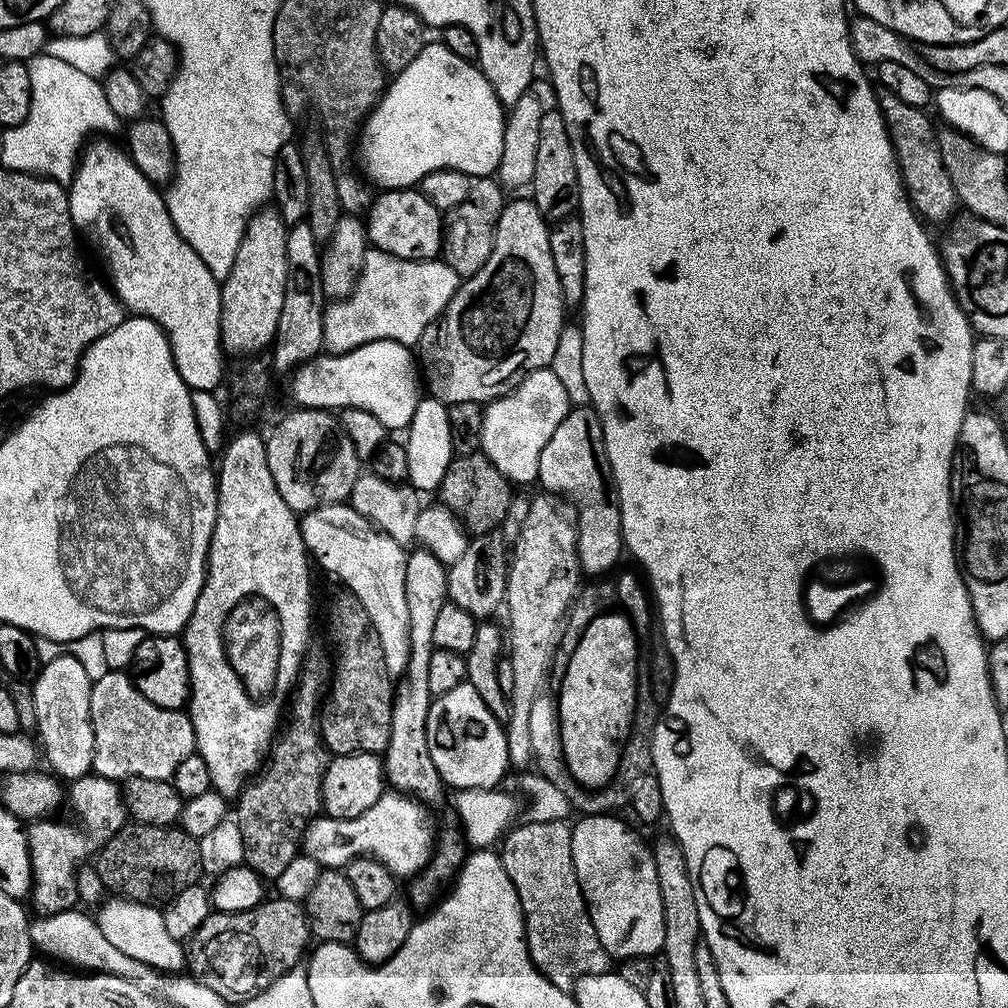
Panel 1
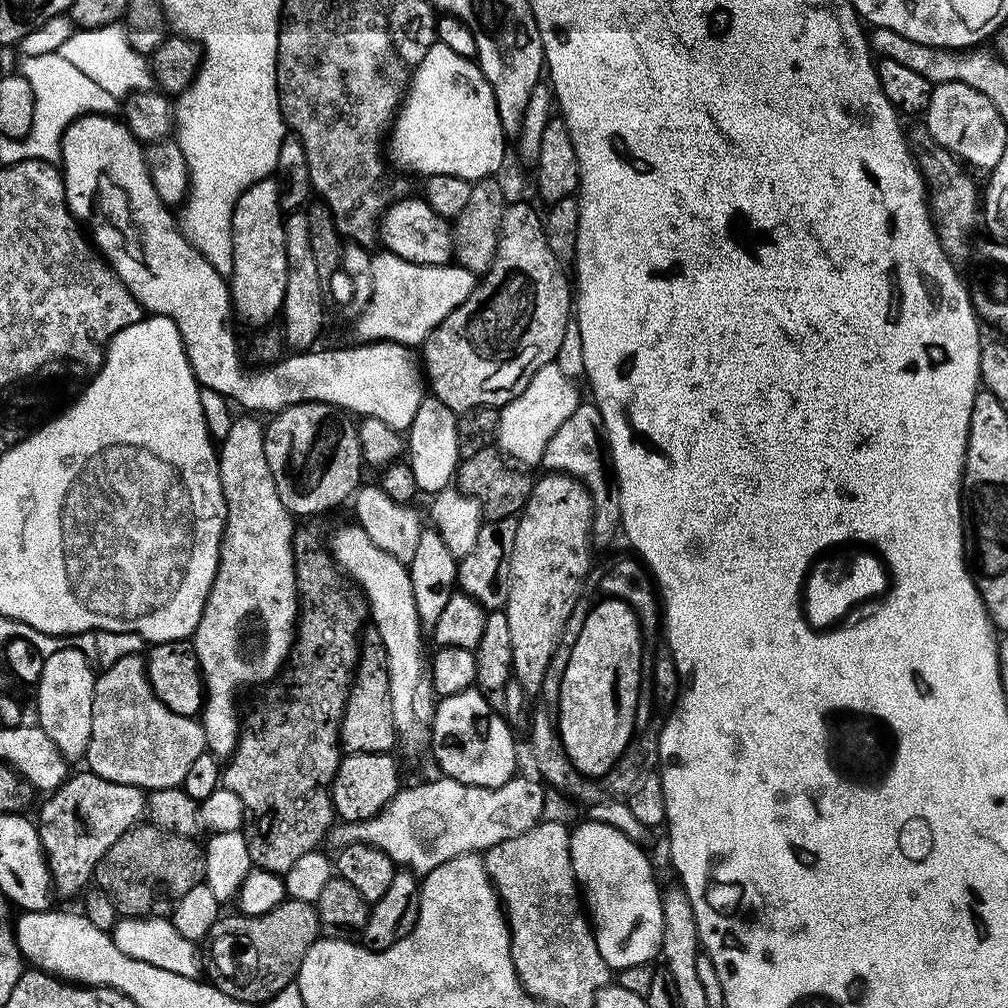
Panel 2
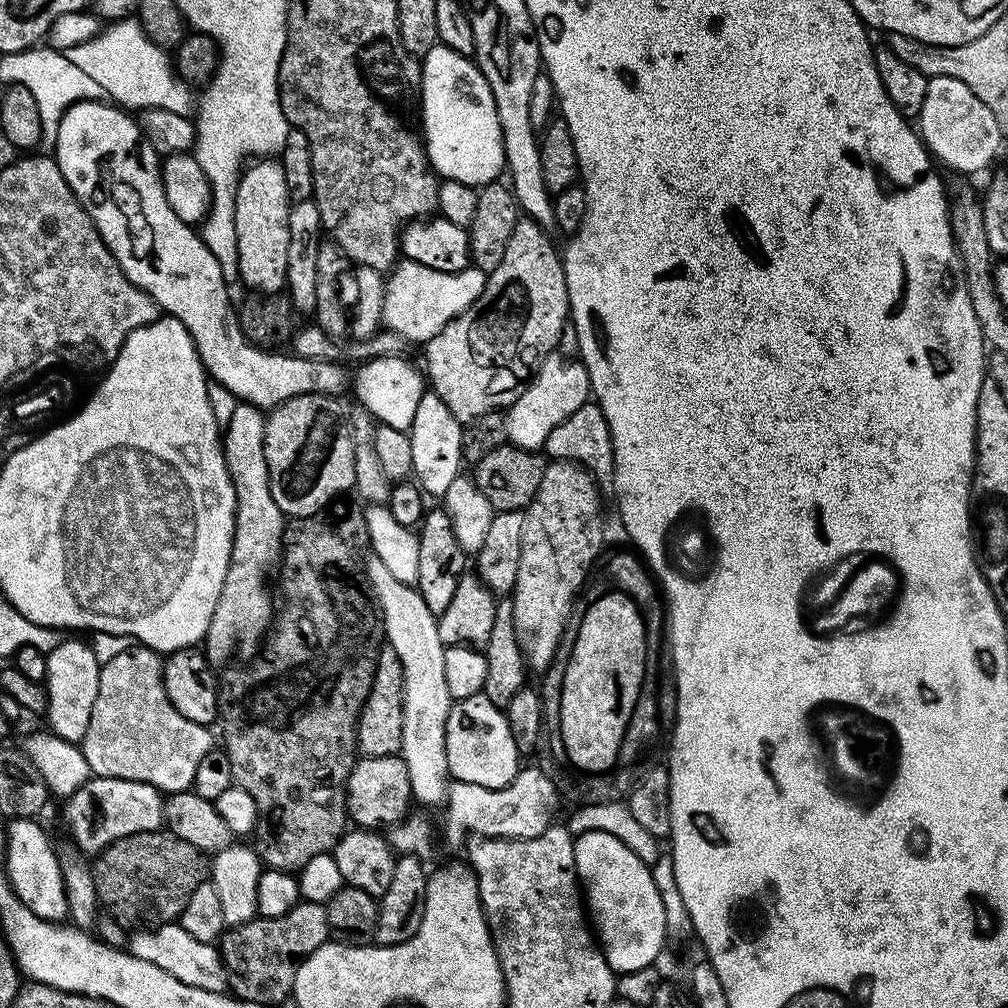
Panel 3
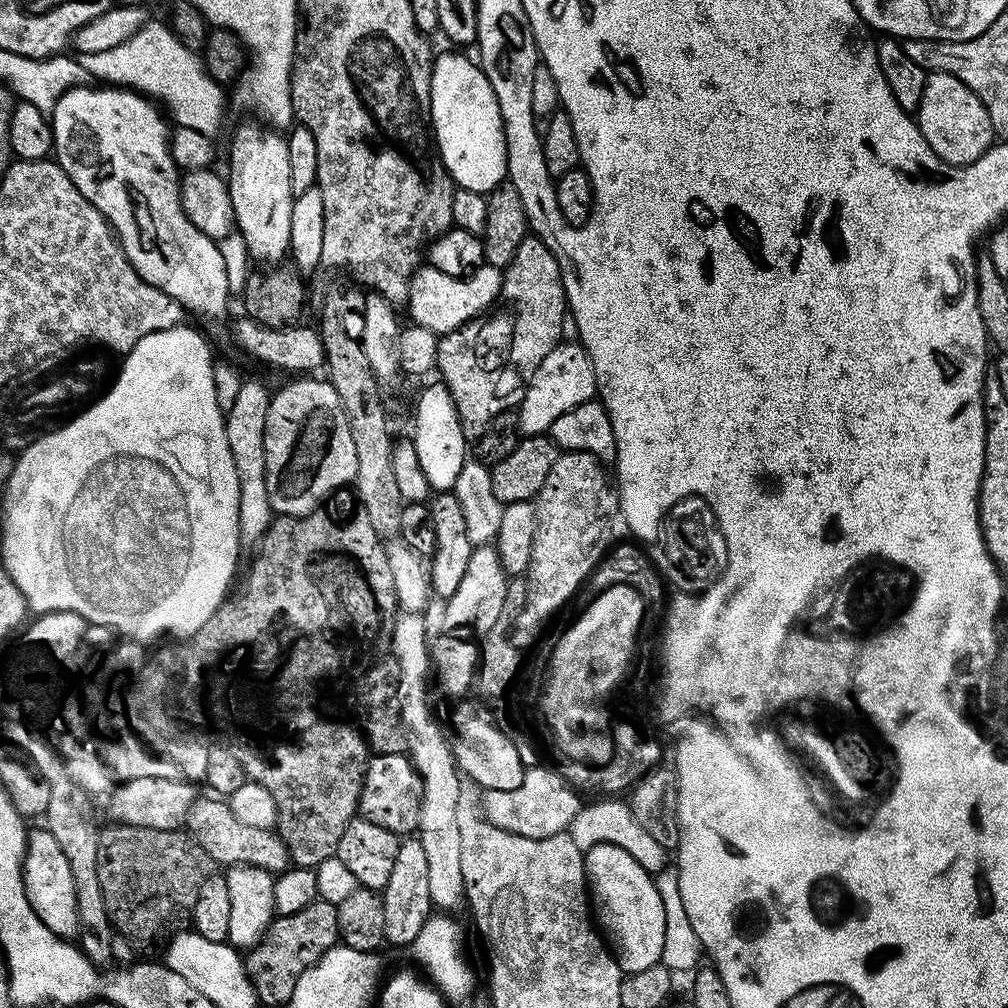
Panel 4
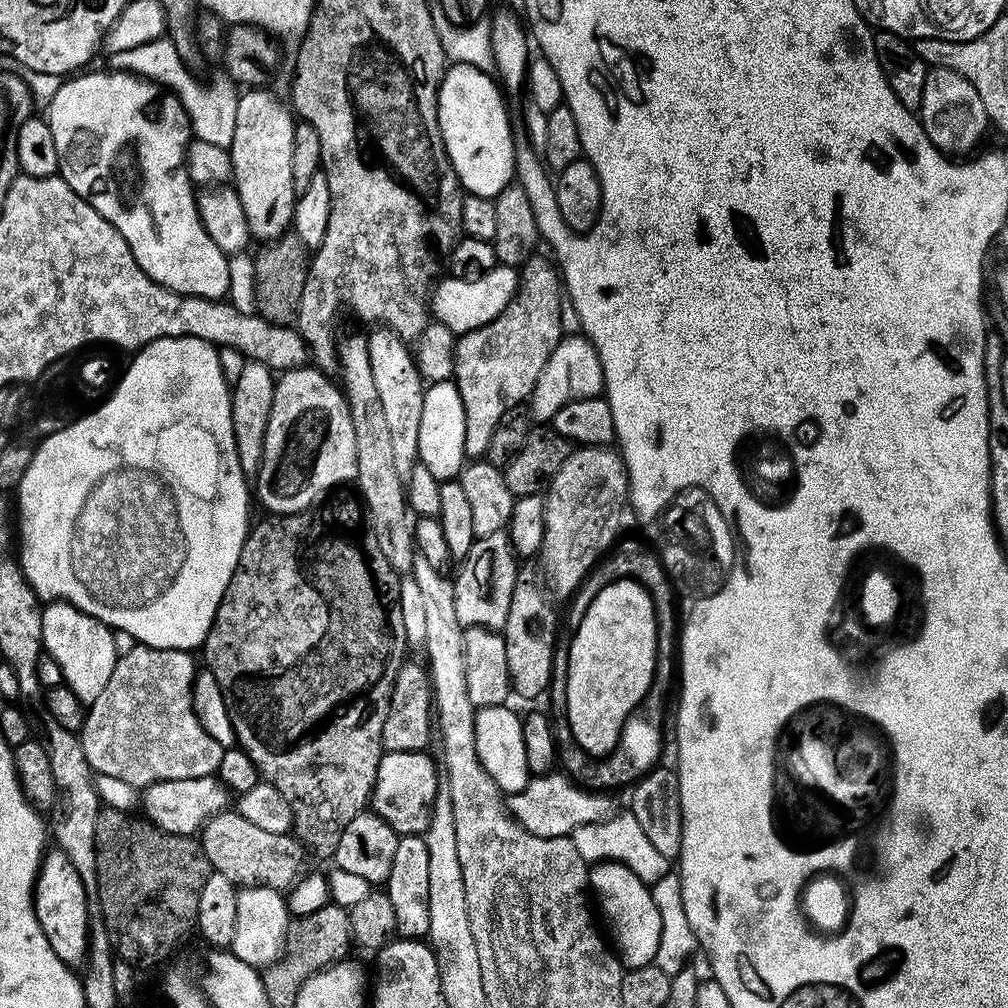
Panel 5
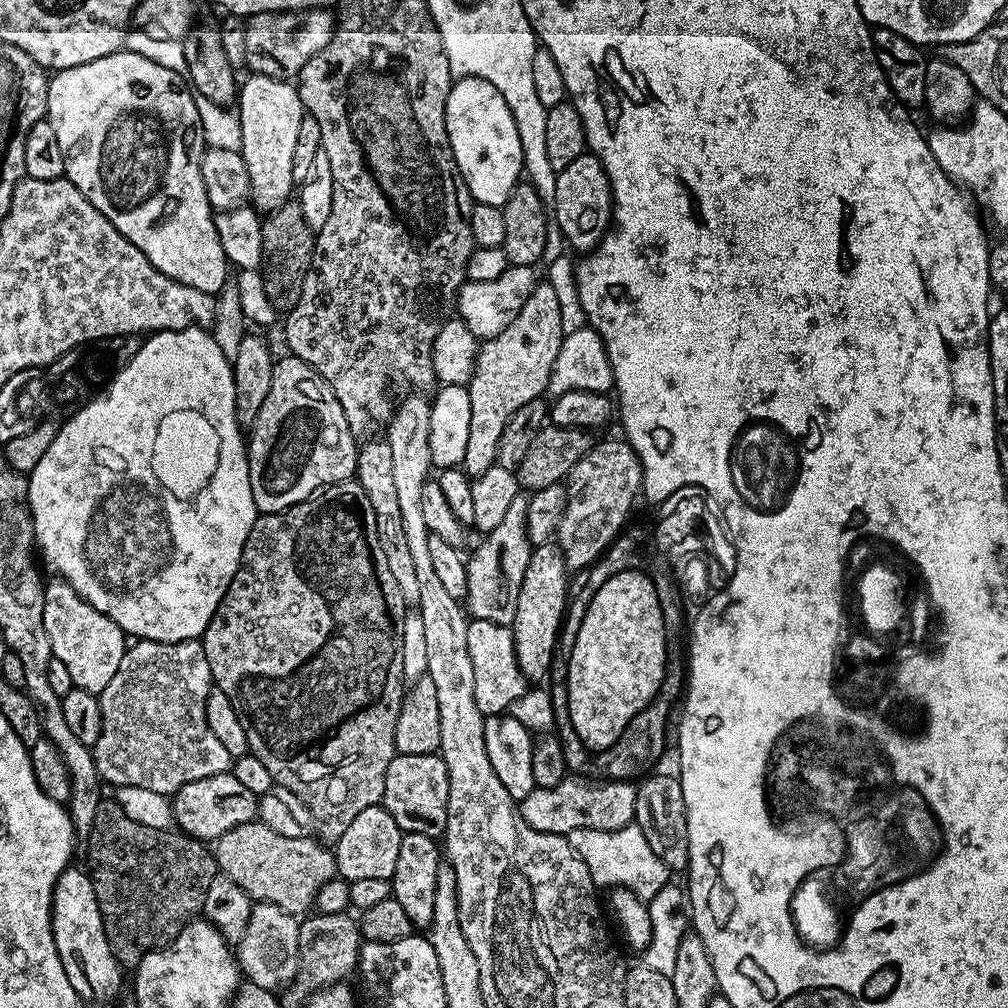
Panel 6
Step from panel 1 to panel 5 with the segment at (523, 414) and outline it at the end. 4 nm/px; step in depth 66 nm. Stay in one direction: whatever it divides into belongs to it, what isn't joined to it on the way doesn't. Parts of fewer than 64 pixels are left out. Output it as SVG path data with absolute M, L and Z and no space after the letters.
M583 334L565 335L554 346L546 366L542 366L542 374L538 374L538 382L530 397L530 415L533 421L550 422L566 402L574 402L578 398L594 398L604 390L602 362L598 358L598 350Z

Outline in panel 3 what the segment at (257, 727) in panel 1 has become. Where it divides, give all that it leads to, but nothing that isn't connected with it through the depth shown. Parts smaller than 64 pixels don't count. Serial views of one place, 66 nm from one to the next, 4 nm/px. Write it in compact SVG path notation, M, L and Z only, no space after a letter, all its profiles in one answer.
M240 402L222 432L224 461L236 495L236 525L226 582L222 586L222 594L218 594L214 618L210 618L208 633L202 641L204 654L214 666L227 665L235 652L259 649L274 619L268 575L271 572L273 575L280 563L286 517L278 502L274 502L274 494L270 494L270 474L266 470L264 453L265 419L261 409Z

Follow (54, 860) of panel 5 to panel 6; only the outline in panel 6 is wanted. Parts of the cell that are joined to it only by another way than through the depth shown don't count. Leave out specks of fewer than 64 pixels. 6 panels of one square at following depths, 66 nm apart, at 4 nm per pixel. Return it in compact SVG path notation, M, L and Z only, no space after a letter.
M75 866L65 868L56 883L56 889L52 895L54 946L58 950L58 958L62 958L62 970L66 970L66 978L70 978L70 986L74 986L76 993L86 1002L92 1003L93 1000L96 1004L108 1004L119 994L120 983L123 982L125 973L110 950L102 914L98 910L98 898L94 894L92 877L83 867L80 868L75 868Z

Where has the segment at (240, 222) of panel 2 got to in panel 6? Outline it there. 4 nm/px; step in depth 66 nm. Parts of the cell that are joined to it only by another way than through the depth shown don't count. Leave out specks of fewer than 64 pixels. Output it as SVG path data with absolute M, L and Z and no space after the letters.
M259 74L247 78L249 80L245 84L243 81L238 88L238 115L242 130L239 153L250 174L251 207L261 214L269 214L293 195L294 146L298 146L298 126L306 113L295 83Z

